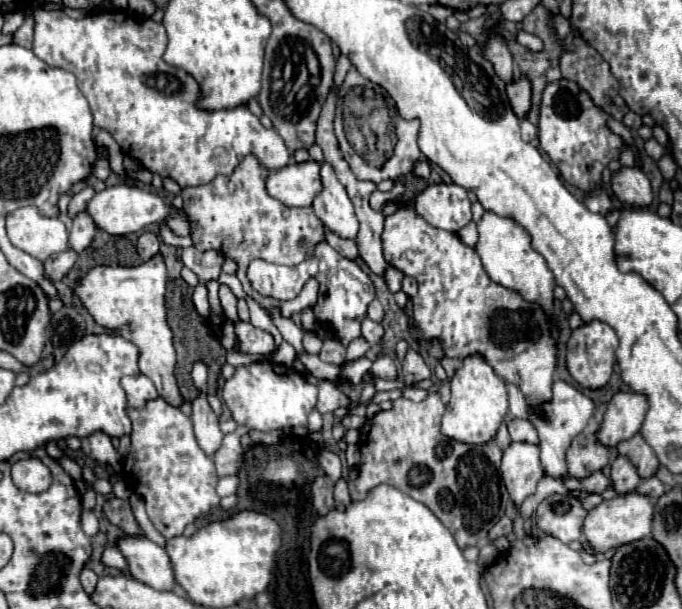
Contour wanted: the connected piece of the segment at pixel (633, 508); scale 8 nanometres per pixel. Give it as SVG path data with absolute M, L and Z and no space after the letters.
M629 493L629 495L617 495L609 501L603 501L595 509L591 509L583 523L583 535L593 545L595 551L605 553L607 549L621 547L625 543L633 543L637 539L643 539L651 533L651 521L653 521L655 505L651 497L641 493Z

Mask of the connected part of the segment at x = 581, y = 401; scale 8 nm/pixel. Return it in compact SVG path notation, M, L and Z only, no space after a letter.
M555 381L553 401L545 403L545 407L541 407L541 409L545 411L547 419L543 419L543 417L535 415L533 411L529 411L529 421L537 427L537 433L539 433L539 439L541 439L541 443L539 443L539 447L541 447L541 465L543 465L543 469L549 477L563 481L563 479L571 477L569 471L567 471L565 453L567 453L573 437L577 437L585 429L587 421L591 419L591 415L595 411L595 403L587 395L583 395L579 389L575 389L573 385L569 385L565 381Z

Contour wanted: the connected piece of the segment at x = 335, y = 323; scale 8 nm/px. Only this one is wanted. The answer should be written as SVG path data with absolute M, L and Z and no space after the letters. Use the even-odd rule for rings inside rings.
M325 241L315 247L315 253L317 253L317 267L321 267L321 271L317 271L315 275L315 279L319 281L319 297L313 307L315 319L327 329L331 329L335 339L347 347L353 339L361 337L361 321L367 315L369 303L375 299L375 287L369 275L357 263L337 255L337 251L333 251L333 247L329 247Z

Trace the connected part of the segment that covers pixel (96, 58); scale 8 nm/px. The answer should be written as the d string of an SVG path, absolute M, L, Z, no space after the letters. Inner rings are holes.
M35 9L33 53L51 67L61 67L77 75L77 85L89 101L93 123L111 133L127 157L133 157L143 165L149 157L147 169L151 173L169 177L181 187L197 187L213 181L217 175L231 175L245 155L257 155L261 163L273 171L287 165L291 153L283 139L275 129L265 129L247 107L199 111L195 107L195 99L199 97L197 81L183 69L171 67L163 61L165 47L165 27L151 19L137 19L129 11L99 11L85 15L83 19L71 19L59 9Z

